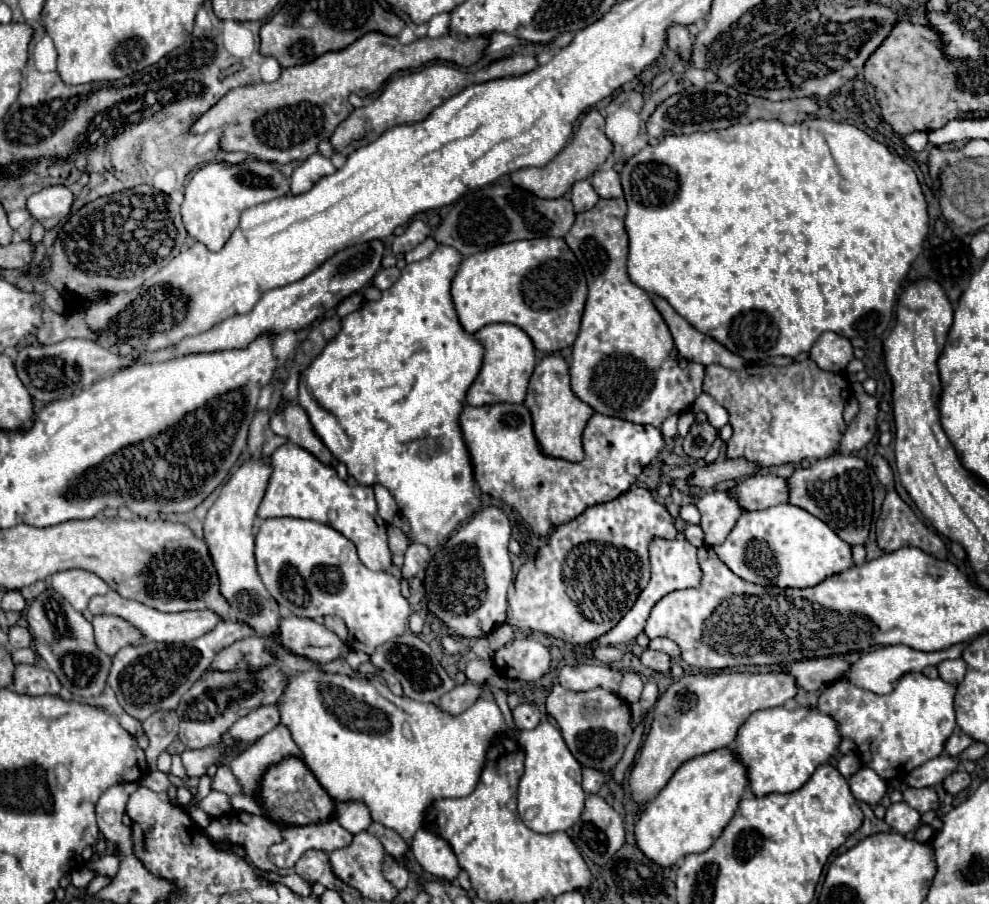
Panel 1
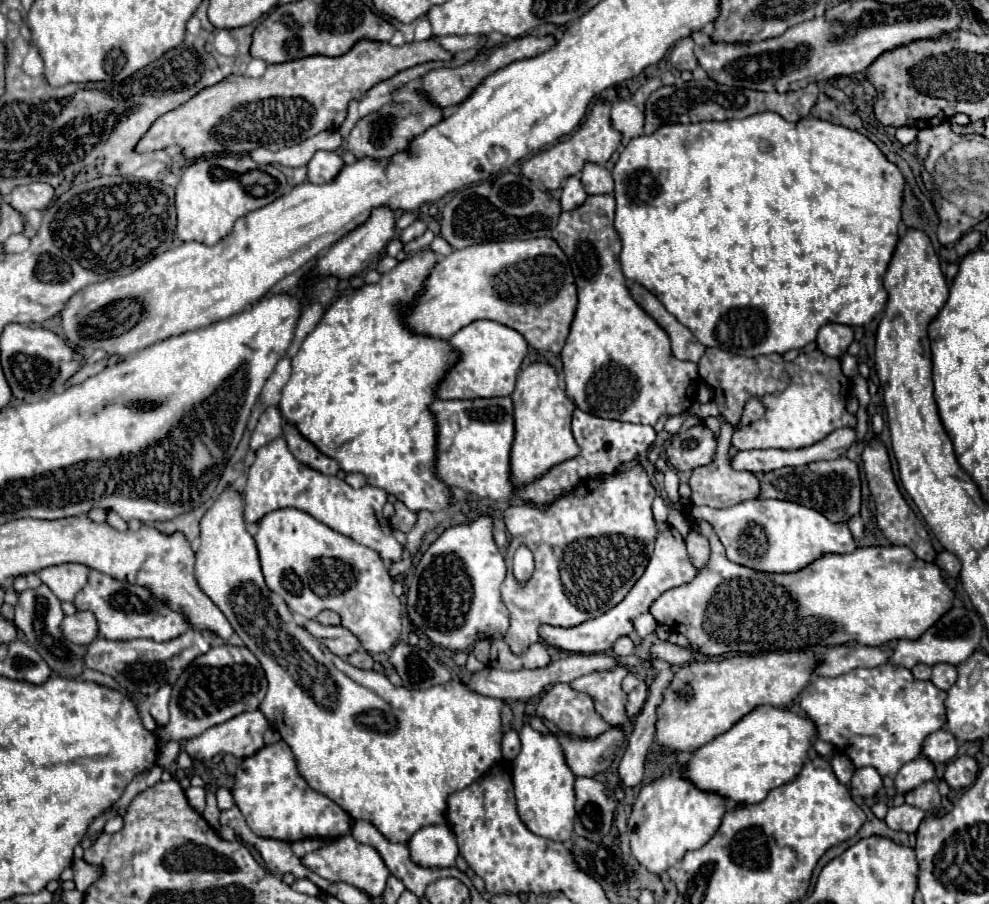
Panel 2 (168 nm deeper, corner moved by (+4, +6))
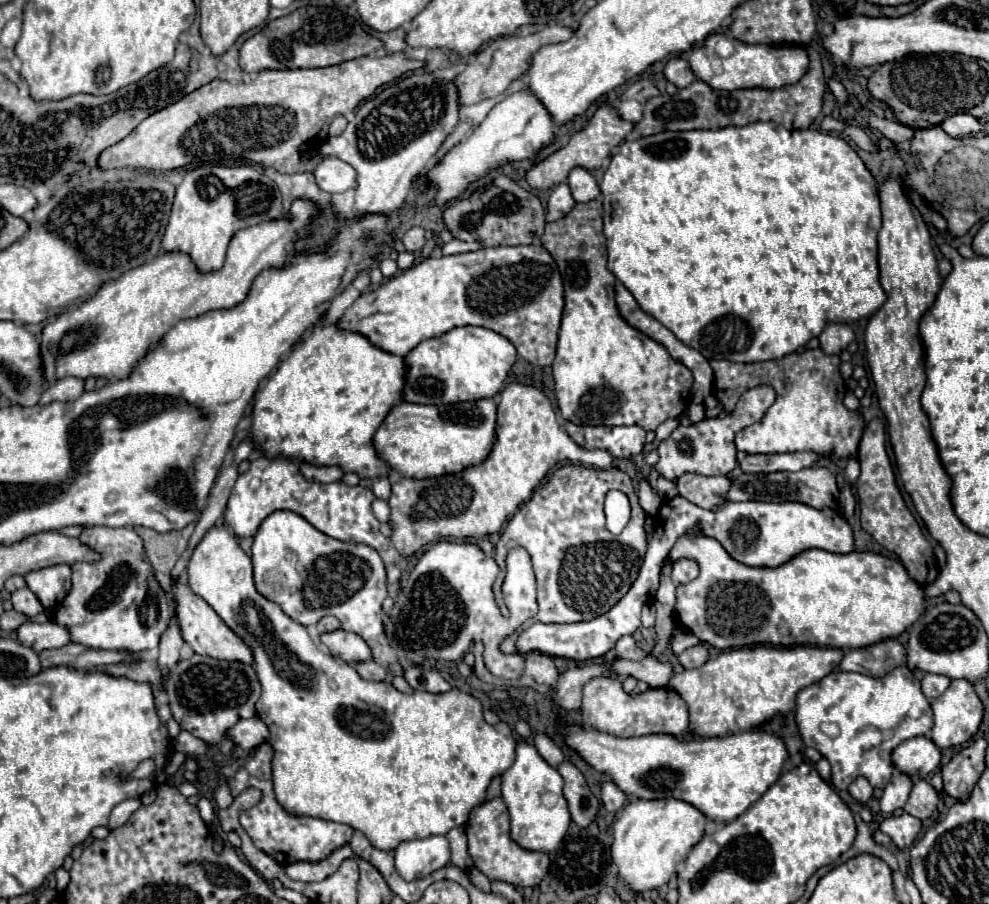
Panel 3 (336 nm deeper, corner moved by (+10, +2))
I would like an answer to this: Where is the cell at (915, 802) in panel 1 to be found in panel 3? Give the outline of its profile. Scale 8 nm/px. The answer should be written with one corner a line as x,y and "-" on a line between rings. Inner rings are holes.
926,780
914,782
914,788
904,806
904,812
912,814
920,820
926,820
932,816
936,806
938,806
938,792
930,786
930,782
926,782

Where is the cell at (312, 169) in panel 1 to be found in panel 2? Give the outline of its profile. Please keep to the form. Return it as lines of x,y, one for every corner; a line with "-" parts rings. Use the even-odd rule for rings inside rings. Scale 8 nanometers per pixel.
318,150
312,156
312,160
306,164
306,168
308,168
308,182
314,182
314,184
332,182
342,166
344,166
344,160
336,152

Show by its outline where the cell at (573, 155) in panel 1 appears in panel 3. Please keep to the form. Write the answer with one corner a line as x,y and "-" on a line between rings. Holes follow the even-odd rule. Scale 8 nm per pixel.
608,106
598,108
598,110
594,112
594,116
590,118
588,126
582,128
580,132
576,132
564,148
560,148
558,152
554,152
552,156
548,156
548,158
542,160
540,164
536,164
532,170
528,170
528,174
526,174
528,184
530,184
532,188
538,188
538,190
548,190
548,188
552,188
552,186
564,182
566,176
568,176
568,172
570,172
572,168
576,168
576,166
586,168
586,170
596,170
596,168
600,168
600,166
602,166
602,160
610,156
610,152
626,138
626,134
628,134
632,128
634,128
634,124
628,122
628,120
622,120
622,118
618,116
616,108
612,108
612,106
610,106
610,108
608,108

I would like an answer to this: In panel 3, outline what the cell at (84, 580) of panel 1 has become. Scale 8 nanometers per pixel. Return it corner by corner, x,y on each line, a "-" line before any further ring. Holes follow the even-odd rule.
56,564
56,566
28,572
24,580
46,610
62,602
64,596
70,592
70,584
72,584
68,564

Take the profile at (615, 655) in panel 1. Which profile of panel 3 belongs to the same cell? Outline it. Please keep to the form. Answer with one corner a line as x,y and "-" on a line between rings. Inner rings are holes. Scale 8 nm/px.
622,636
618,642
616,642
616,648
614,652
620,656
620,658
626,658
626,660
642,660
646,656
646,652
642,648
636,648
636,642
632,636

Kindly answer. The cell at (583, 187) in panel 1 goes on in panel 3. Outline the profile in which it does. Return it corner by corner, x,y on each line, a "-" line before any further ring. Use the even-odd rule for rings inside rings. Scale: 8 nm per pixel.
558,184
558,186
552,190
550,198
548,198
548,216
546,216
546,220
548,220
548,222
554,222
554,220
562,218
566,212
570,212
570,208
572,208
574,204
576,204
576,202
574,202
574,198
570,196
568,184

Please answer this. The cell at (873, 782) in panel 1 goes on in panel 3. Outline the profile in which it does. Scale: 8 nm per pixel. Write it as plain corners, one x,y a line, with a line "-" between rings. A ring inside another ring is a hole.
856,778
850,786
848,786
848,792
858,800
858,802
862,802
862,804
866,804
870,798
872,798
872,786
868,784
868,780
866,778

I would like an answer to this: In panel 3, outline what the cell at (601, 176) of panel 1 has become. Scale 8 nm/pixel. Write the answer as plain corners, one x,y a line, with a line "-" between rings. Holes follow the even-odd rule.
574,168
568,176
568,186
572,190
572,196
576,202
590,202
600,194
600,188
596,180
590,176
584,168

